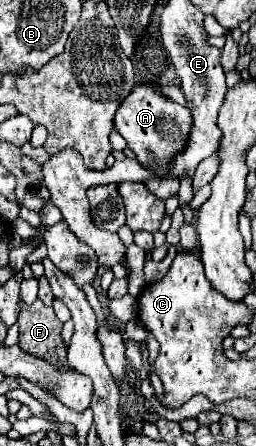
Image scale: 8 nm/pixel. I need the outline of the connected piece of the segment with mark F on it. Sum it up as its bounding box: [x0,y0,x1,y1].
[19,297,69,371]

